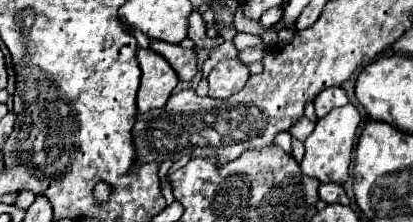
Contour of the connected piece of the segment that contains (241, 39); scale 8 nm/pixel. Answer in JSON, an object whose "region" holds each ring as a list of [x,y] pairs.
{"region":[[[238,32],[233,38],[233,44],[238,51],[242,51],[247,47],[254,47],[261,44],[262,38],[260,36]]]}

